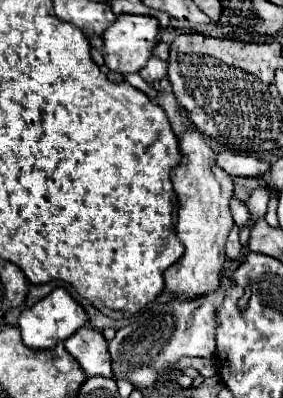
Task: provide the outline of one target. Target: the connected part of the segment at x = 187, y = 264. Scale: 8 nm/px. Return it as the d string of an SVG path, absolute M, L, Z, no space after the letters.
M186 129L178 137L178 147L180 147L182 159L180 159L180 165L172 171L172 183L174 183L174 191L176 191L176 197L178 197L176 233L178 233L180 241L184 243L186 251L172 267L168 267L164 271L164 291L174 293L178 297L186 297L186 299L196 299L196 297L208 295L208 293L216 291L216 287L220 287L222 269L224 269L224 263L226 263L226 253L224 253L226 251L226 239L228 239L232 225L234 225L234 219L232 219L232 213L230 213L230 199L234 197L234 185L232 185L232 177L216 165L216 153L204 141L200 131Z

